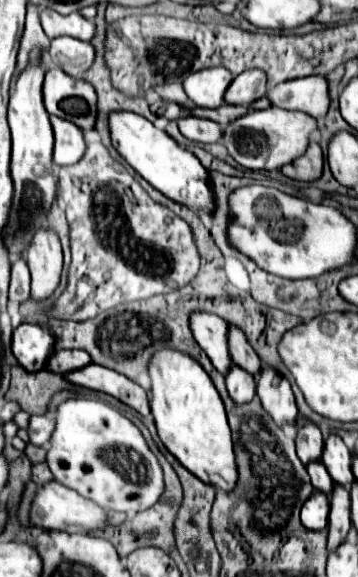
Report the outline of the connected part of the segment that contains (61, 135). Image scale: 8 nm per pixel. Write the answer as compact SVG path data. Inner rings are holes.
M50 115L50 123L54 127L54 163L56 165L68 165L68 163L78 163L84 155L84 137L80 127L70 123L68 119L60 119L56 115Z

